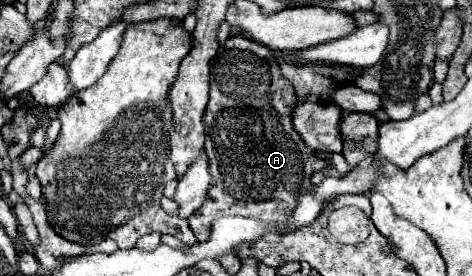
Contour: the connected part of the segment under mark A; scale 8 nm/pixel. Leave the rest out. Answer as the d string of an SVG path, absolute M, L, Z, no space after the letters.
M244 36L228 38L210 64L210 102L204 114L206 154L210 164L212 188L206 202L188 218L188 224L198 240L208 240L212 222L220 216L250 216L268 224L284 224L290 216L300 192L312 188L312 174L332 166L328 160L318 158L316 150L308 148L292 124L292 108L298 98L292 84L282 76L278 66L278 54L264 44L258 44Z

